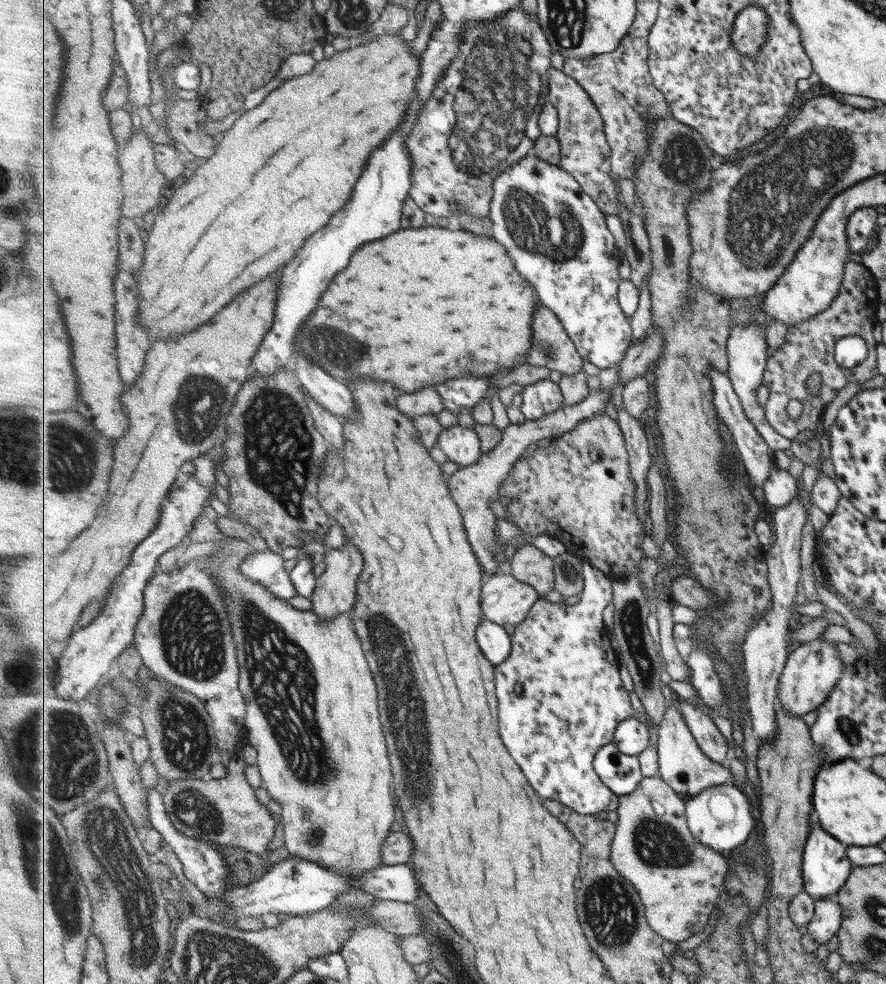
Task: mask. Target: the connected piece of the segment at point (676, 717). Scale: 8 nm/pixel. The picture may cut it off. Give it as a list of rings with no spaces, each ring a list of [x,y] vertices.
[[[675,696],[671,700],[671,705],[667,707],[664,720],[660,722],[658,728],[657,753],[659,756],[660,775],[681,797],[694,798],[701,795],[707,788],[732,784],[735,774],[729,768],[725,768],[716,761],[710,760],[696,742],[692,730],[686,724],[683,711],[679,707],[679,700]]]

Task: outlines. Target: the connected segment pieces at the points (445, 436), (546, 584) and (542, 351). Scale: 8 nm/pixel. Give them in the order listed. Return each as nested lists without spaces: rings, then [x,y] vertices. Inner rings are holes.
[[[453,425],[443,429],[438,445],[448,460],[461,467],[475,464],[484,454],[481,450],[481,438],[475,432],[475,426],[463,428]]]
[[[531,543],[515,551],[510,573],[517,580],[533,585],[540,593],[540,598],[543,598],[549,590],[555,589],[554,557],[541,552],[540,548]]]
[[[542,303],[538,304],[533,314],[533,343],[529,349],[527,364],[541,366],[540,368],[547,368],[549,371],[557,371],[561,375],[578,374],[578,372],[583,372],[583,359],[556,313]]]

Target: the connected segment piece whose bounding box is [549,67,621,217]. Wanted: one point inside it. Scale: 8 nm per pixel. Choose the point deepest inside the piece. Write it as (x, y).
(586, 153)

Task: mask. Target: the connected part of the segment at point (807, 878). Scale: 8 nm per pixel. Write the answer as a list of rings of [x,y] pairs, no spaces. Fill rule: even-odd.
[[[812,809],[811,818],[809,818],[809,836],[803,851],[803,892],[814,899],[827,895],[833,896],[839,891],[839,888],[843,887],[851,867],[852,864],[848,860],[847,846],[831,834],[827,834],[825,828],[821,827],[821,824],[817,821],[815,809]]]

